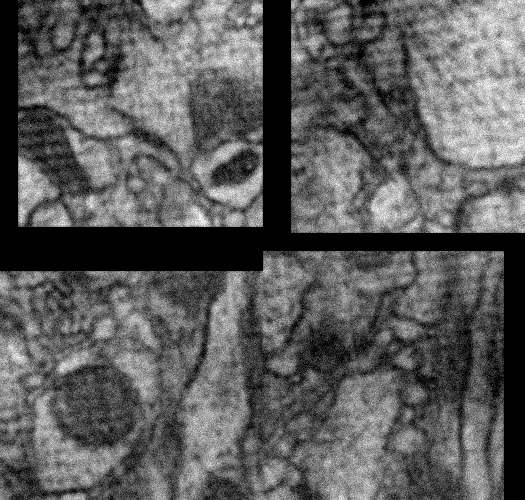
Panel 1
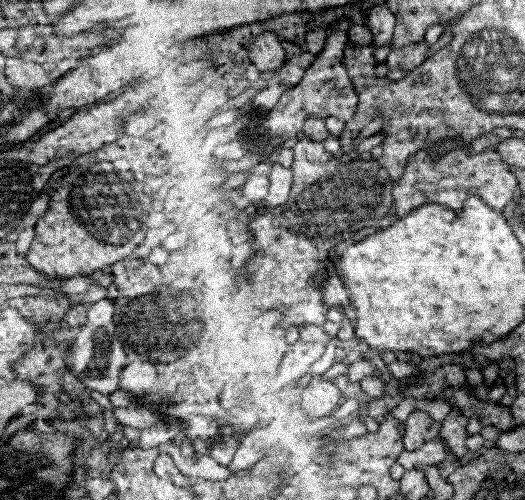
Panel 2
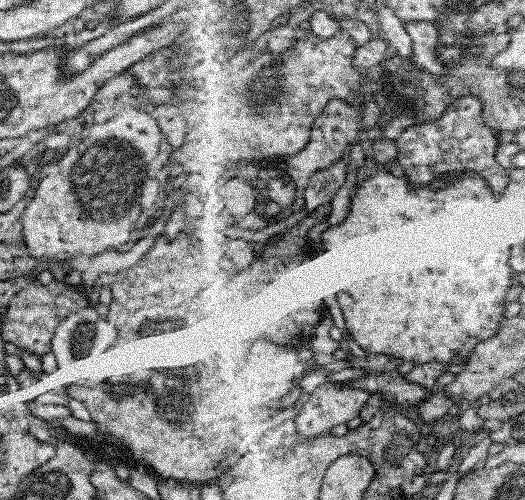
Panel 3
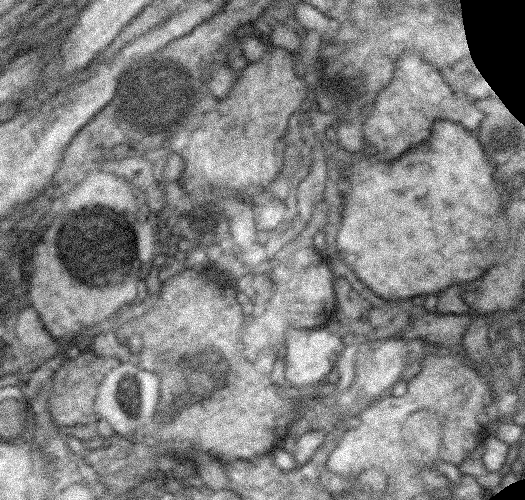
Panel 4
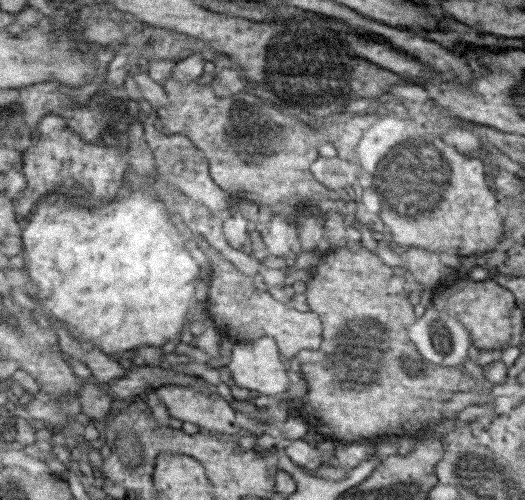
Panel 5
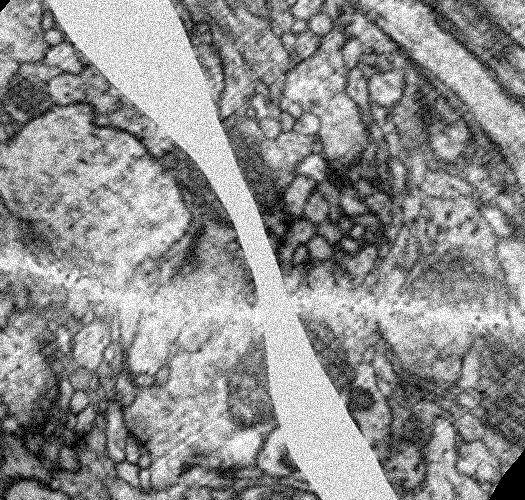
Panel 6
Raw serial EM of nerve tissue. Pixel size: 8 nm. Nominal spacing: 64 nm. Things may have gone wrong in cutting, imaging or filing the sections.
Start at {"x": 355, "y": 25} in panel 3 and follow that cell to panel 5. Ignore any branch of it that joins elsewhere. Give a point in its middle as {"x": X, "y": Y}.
{"x": 160, "y": 72}

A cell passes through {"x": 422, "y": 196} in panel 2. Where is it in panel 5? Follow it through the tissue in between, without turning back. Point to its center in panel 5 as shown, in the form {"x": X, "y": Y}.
{"x": 57, "y": 158}

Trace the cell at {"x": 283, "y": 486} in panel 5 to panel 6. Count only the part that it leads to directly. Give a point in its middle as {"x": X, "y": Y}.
{"x": 68, "y": 459}

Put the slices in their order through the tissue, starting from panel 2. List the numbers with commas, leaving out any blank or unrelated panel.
2, 6, 1, 4, 3, 5

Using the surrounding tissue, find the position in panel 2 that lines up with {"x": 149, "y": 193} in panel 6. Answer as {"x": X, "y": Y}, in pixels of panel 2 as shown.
{"x": 386, "y": 251}

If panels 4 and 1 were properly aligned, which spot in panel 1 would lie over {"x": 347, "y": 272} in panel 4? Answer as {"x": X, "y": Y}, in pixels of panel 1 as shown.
{"x": 485, "y": 175}

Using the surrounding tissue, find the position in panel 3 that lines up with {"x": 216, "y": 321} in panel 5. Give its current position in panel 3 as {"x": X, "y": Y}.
{"x": 312, "y": 326}

